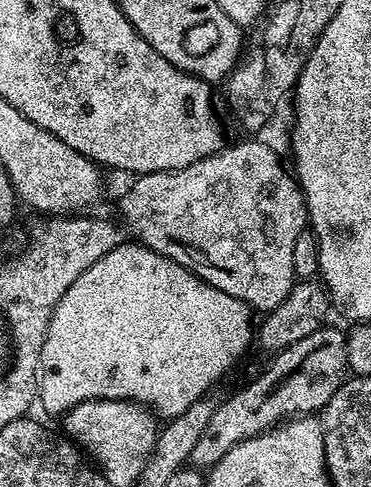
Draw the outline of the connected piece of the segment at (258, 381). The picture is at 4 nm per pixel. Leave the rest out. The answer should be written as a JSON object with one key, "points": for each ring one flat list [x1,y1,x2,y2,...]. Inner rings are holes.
{"points":[[326,325,311,333,311,337,303,337,303,341,295,341,295,345,276,352,262,375,255,376,230,399,214,406,211,421,207,421,203,433,199,433,195,445,189,450,188,462,197,469,214,467,223,453,230,451,241,439,261,435,287,419,313,415,324,409,347,378,345,337,344,330]]}

